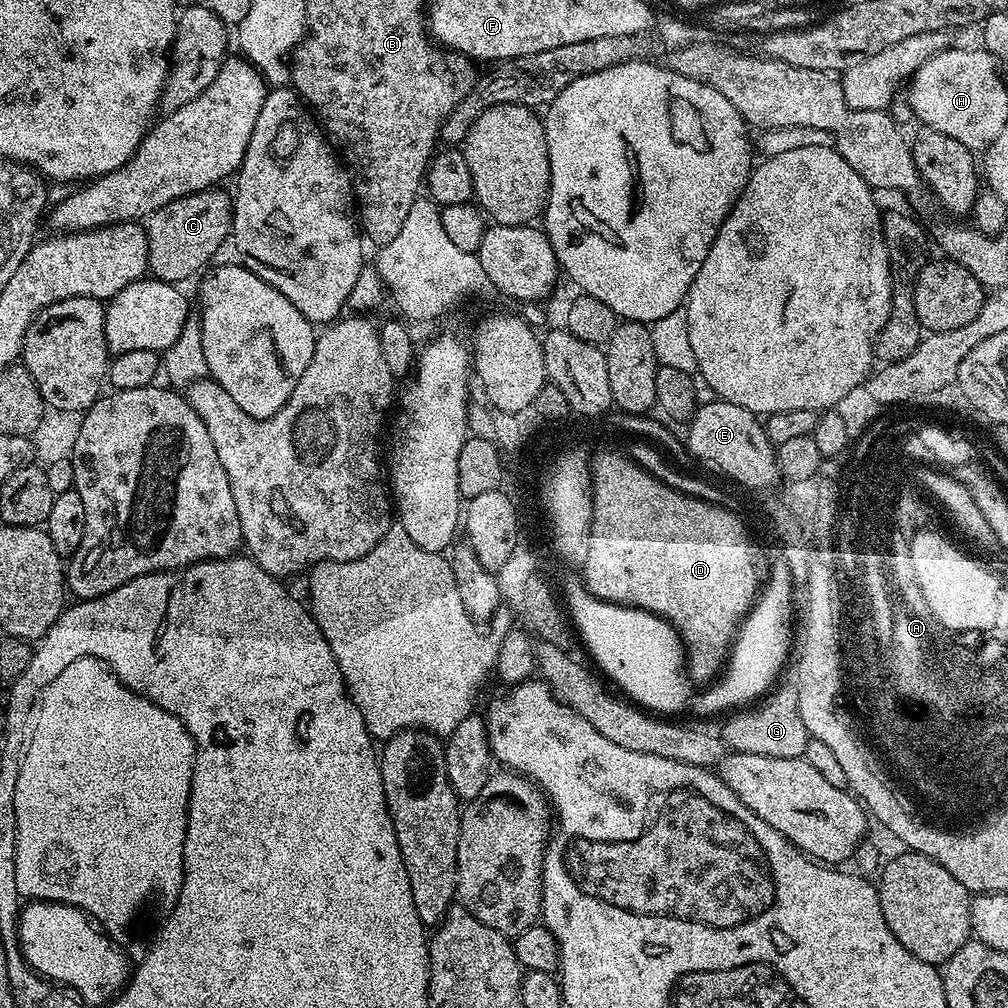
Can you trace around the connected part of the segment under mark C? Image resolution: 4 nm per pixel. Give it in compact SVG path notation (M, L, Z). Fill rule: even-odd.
M217 186L174 198L174 202L166 202L166 206L147 217L148 272L155 279L179 285L180 280L188 280L195 272L203 273L209 267L208 259L223 246L224 240L226 244L232 230L233 197L222 189Z

